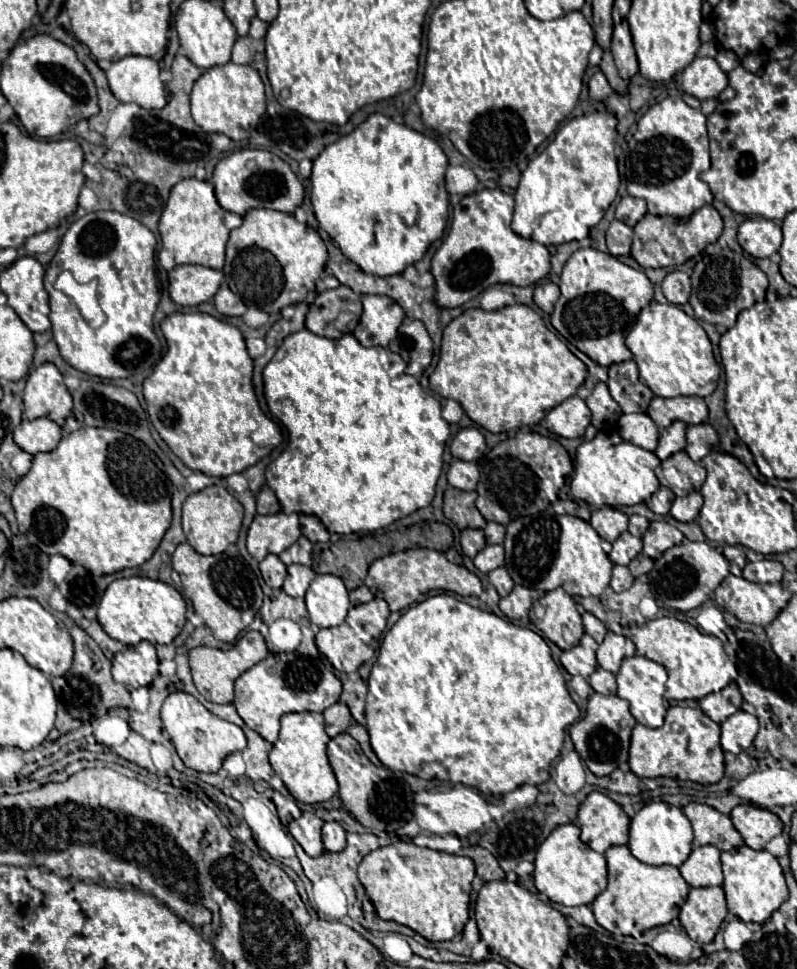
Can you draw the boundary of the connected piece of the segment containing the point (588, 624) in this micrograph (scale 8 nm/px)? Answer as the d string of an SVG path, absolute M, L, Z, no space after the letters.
M583 614L583 624L585 624L585 632L589 632L589 636L593 636L599 644L603 642L603 638L605 638L605 634L607 634L607 626L599 620L599 618L595 618L593 614Z

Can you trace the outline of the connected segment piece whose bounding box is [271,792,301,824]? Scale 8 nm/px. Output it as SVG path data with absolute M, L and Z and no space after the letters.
M275 792L271 800L273 800L273 804L277 806L277 814L279 814L279 818L281 818L283 824L289 824L291 820L295 820L295 818L301 816L301 810L299 810L299 806L297 806L295 800L285 798L285 796L279 794L279 792Z

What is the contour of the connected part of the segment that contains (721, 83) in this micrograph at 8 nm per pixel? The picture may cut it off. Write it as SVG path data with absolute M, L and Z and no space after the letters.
M695 58L683 70L683 90L697 100L717 100L719 94L727 88L729 78L719 68L715 58Z

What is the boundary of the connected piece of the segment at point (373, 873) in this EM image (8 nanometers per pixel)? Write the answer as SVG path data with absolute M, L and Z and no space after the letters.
M397 842L377 848L359 864L359 880L365 886L377 914L383 920L409 926L431 942L451 940L465 928L469 920L473 878L475 864L471 858L419 848L413 842Z

